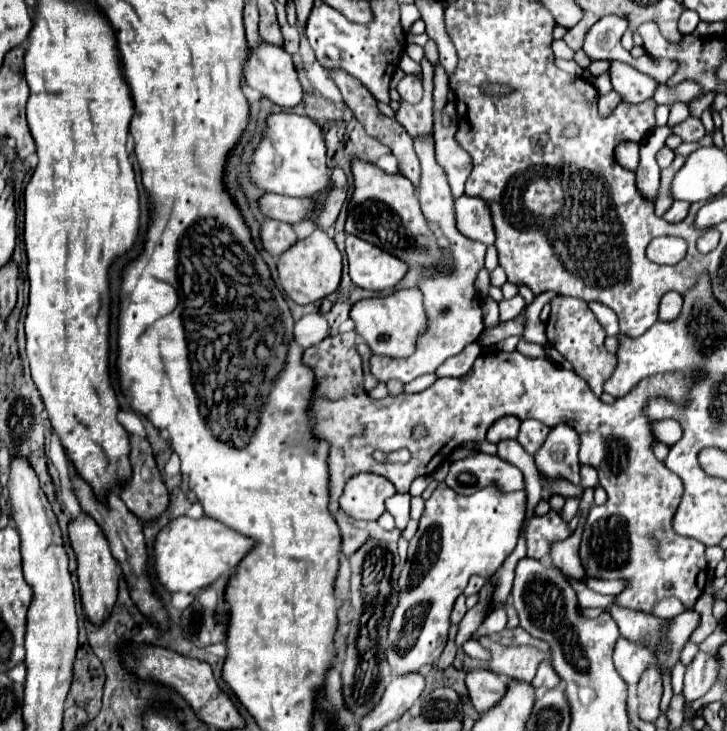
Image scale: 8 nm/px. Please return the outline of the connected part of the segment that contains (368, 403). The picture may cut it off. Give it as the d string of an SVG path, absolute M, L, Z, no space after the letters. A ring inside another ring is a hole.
M356 332L346 334L332 334L324 338L320 344L310 346L304 352L302 364L308 366L314 372L314 390L310 398L310 418L312 418L312 438L326 440L330 444L328 454L328 474L330 474L330 512L338 510L338 498L342 494L344 482L360 472L374 472L380 476L386 476L390 482L394 482L396 490L400 494L406 494L412 480L422 474L432 474L436 466L458 446L464 442L482 442L486 440L488 428L502 416L512 414L520 420L536 419L544 425L552 428L555 425L566 422L572 426L580 436L580 464L594 466L598 470L600 486L606 490L608 500L602 506L590 508L588 522L584 526L584 536L580 544L580 558L582 566L588 576L600 578L600 580L624 580L626 588L616 596L614 604L650 612L654 602L674 596L680 598L688 608L698 600L698 596L704 590L704 576L706 576L706 558L704 550L706 546L702 542L696 542L694 538L678 536L672 528L672 518L676 514L676 508L682 498L682 486L680 478L672 474L660 460L654 456L654 444L656 436L652 434L652 420L644 414L644 408L650 398L668 398L674 404L686 406L688 404L688 390L694 382L700 382L706 378L704 370L694 370L686 378L684 372L668 372L668 374L656 374L640 382L632 392L628 392L624 398L616 398L614 404L604 404L594 392L588 388L584 378L580 378L574 370L566 370L556 366L547 357L529 358L520 352L482 352L470 372L460 378L438 378L436 384L432 384L428 390L420 394L400 394L400 396L386 396L384 400L374 400L366 394L362 376L354 376L354 368L362 368L358 350L356 350ZM416 422L424 422L428 428L428 436L422 440L412 438L412 426ZM406 448L410 450L410 460L406 464L400 462L376 462L374 450L382 450L386 454Z

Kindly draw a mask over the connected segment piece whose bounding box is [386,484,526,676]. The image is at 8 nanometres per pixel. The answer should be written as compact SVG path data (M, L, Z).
M440 484L432 496L426 500L426 510L420 518L420 528L410 540L408 560L398 578L398 604L388 624L388 648L386 660L394 676L406 676L414 672L424 672L422 666L432 666L434 660L442 654L448 642L450 612L456 598L464 592L470 576L490 578L506 560L508 554L516 548L520 526L526 518L526 494L500 494L496 488L480 490L472 496L460 496L446 484Z

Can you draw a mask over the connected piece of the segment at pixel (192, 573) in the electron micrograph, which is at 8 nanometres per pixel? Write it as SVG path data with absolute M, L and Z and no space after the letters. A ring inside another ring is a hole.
M180 516L164 526L154 544L154 560L156 560L156 576L160 584L170 592L200 592L208 584L212 584L222 574L236 568L242 558L254 548L254 540L242 534L236 534L232 528L222 522L202 516L192 520L188 516Z

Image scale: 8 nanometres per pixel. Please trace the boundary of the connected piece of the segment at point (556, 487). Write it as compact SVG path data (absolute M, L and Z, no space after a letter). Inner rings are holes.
M560 480L560 482L544 482L544 490L546 490L546 496L548 494L562 494L566 498L570 498L570 496L582 498L582 494L584 494L584 490L580 486L572 486L572 484L564 482L564 480Z

